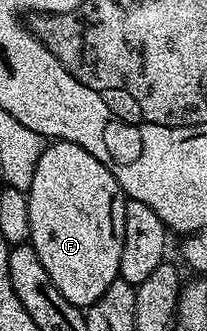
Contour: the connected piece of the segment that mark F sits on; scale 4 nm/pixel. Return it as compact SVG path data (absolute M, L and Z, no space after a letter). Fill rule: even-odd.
M67 140L50 142L43 147L40 162L36 166L32 178L32 186L28 189L28 218L30 219L28 242L34 247L36 254L40 254L40 263L44 265L44 270L48 270L48 278L52 278L52 282L56 282L56 290L60 290L60 294L64 294L64 298L68 298L68 302L72 302L77 308L85 310L91 304L95 304L104 294L104 290L108 290L108 286L112 286L112 282L119 279L120 250L124 250L124 214L126 213L127 199L126 193L116 182L116 178L112 178L109 170L100 162L96 162L96 158L92 158L92 154L88 154L88 150Z

